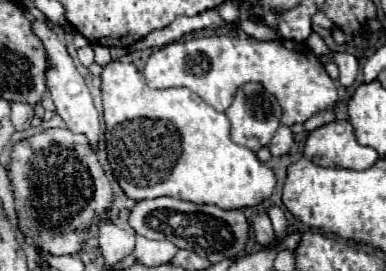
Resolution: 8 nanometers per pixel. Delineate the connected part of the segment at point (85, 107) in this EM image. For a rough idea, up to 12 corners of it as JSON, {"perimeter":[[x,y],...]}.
{"perimeter":[[44,21],[32,31],[50,61],[56,113],[96,149],[100,117],[66,47]]}

